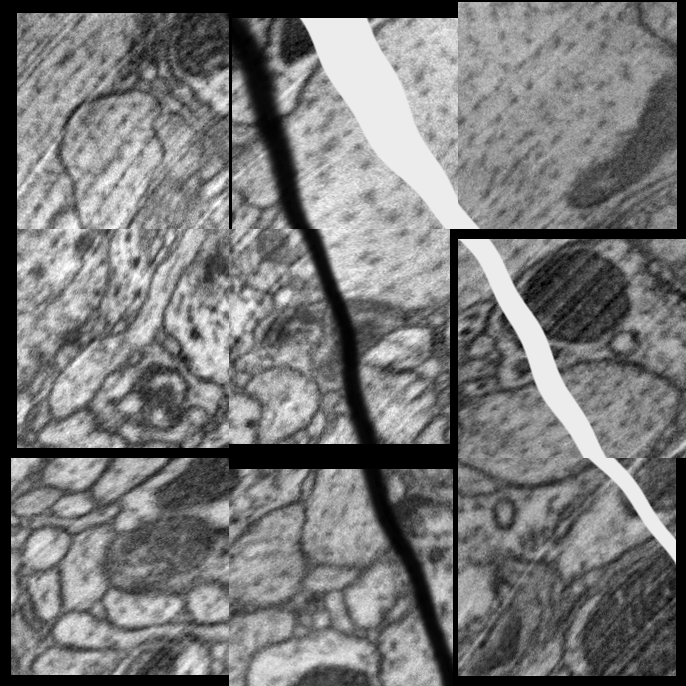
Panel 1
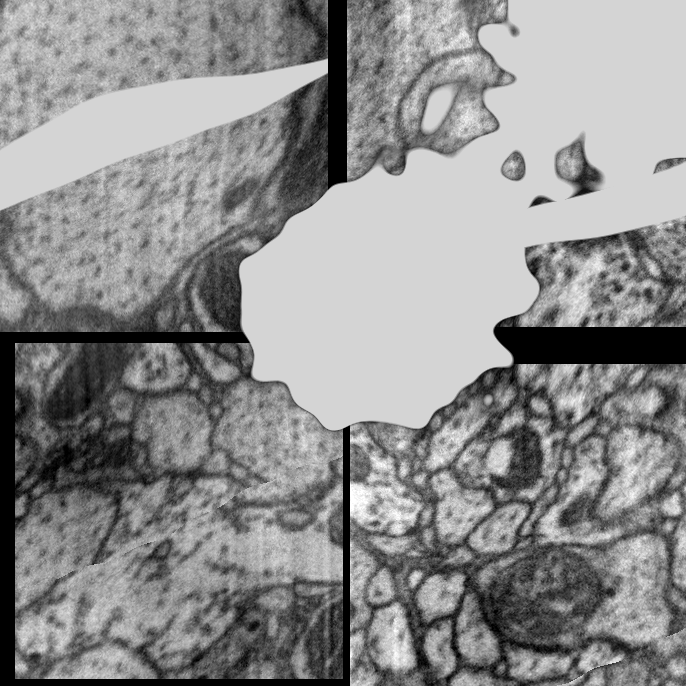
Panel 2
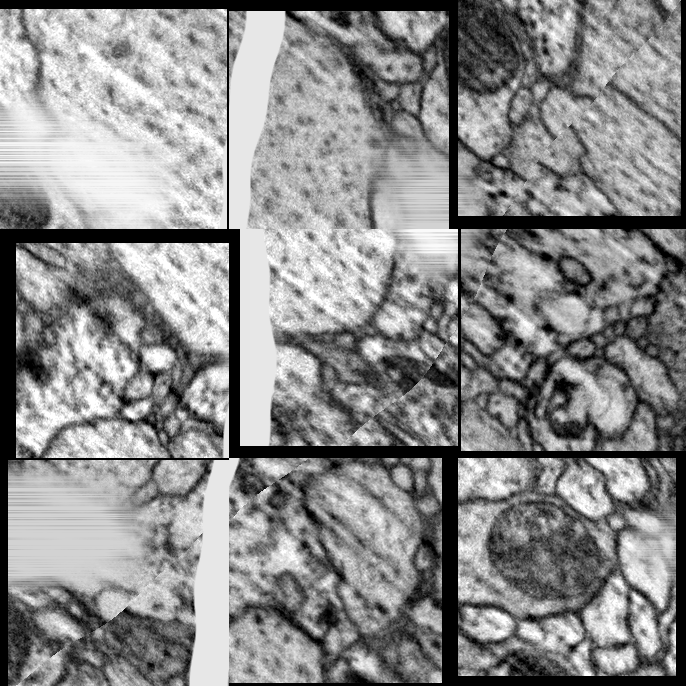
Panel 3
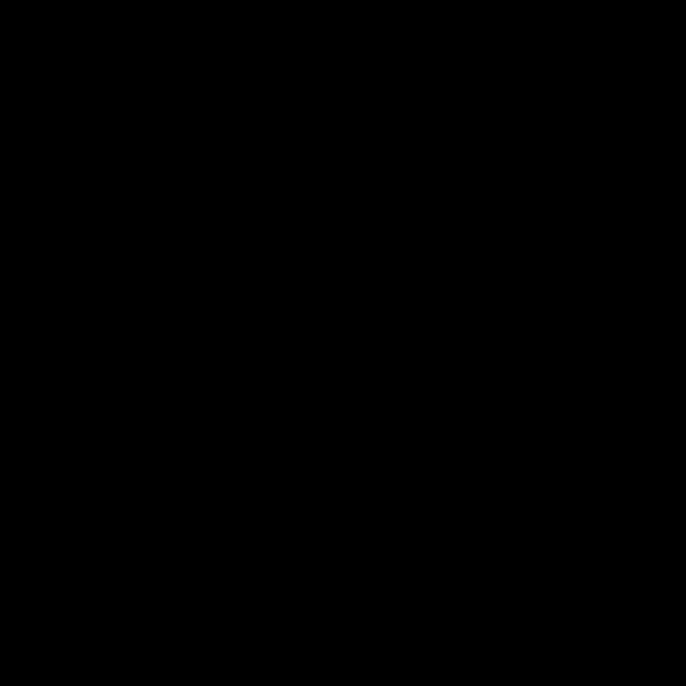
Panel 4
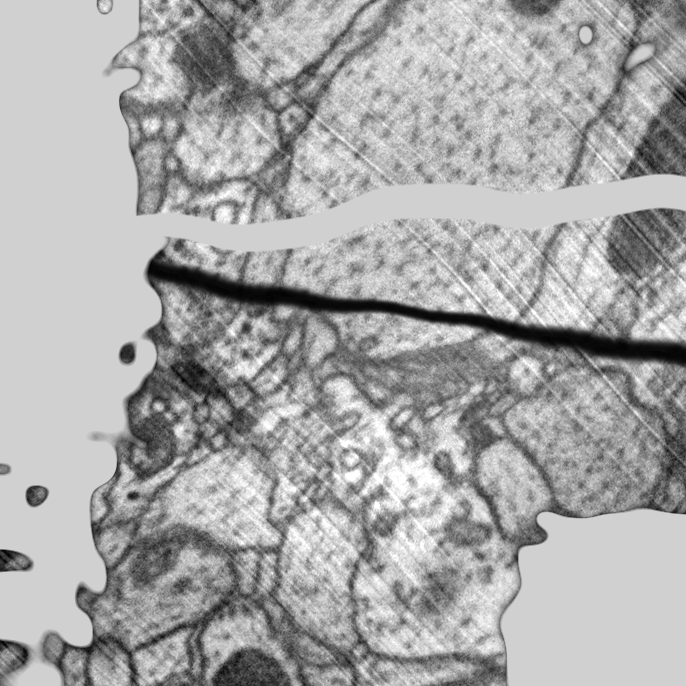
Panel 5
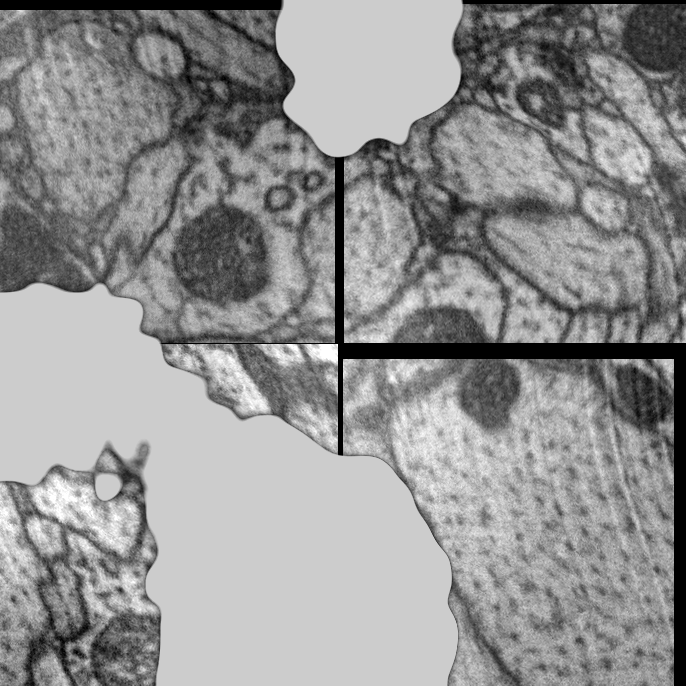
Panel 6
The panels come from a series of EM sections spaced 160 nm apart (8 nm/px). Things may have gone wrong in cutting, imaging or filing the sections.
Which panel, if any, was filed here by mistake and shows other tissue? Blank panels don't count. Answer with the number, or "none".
none

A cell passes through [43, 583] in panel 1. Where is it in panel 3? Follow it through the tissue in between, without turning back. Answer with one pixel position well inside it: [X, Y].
[643, 618]

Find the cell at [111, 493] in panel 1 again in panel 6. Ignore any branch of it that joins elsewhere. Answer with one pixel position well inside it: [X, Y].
[606, 206]

